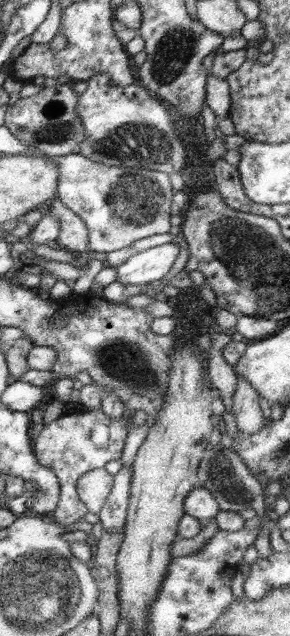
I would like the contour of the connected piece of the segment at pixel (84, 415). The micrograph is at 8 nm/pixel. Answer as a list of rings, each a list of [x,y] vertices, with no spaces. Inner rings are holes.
[[[100,407],[94,409],[73,409],[64,412],[59,418],[42,424],[43,429],[34,441],[34,455],[38,463],[49,467],[61,482],[61,495],[54,511],[50,513],[58,523],[74,525],[84,522],[84,515],[89,508],[81,500],[77,491],[77,482],[82,475],[92,470],[104,468],[108,461],[120,460],[123,447],[131,427],[131,409],[122,419],[113,419],[106,415]]]

